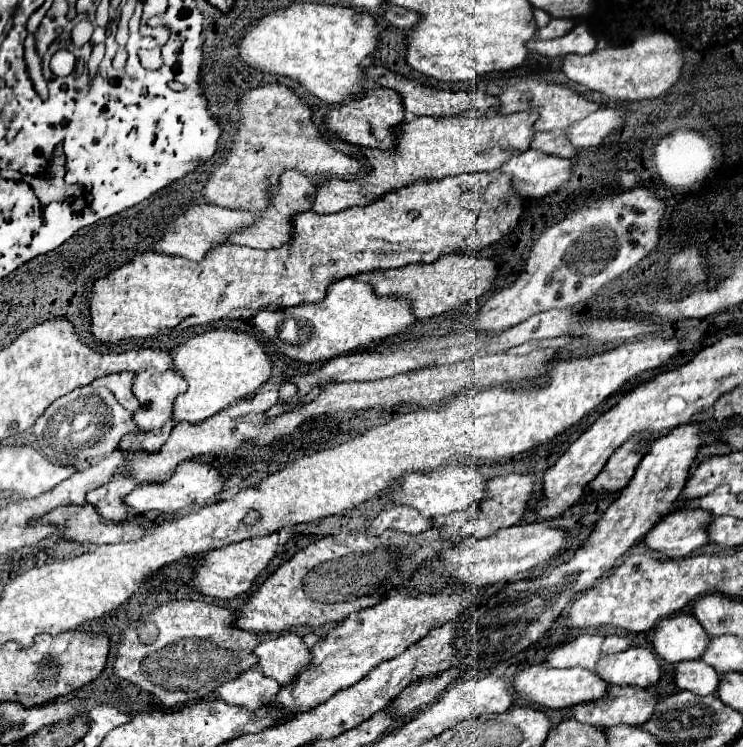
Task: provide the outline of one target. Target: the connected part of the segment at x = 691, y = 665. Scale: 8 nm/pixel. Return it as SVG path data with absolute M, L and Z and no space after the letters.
M683 661L675 667L675 683L679 689L697 693L697 695L709 695L719 689L719 673L707 665L705 661Z

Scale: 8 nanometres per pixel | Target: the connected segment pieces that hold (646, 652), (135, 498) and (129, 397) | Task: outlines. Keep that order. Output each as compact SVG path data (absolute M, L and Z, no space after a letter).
M631 647L623 653L607 655L597 665L597 675L609 685L651 687L659 681L659 661L651 649Z
M183 461L181 465L177 465L175 473L163 483L145 483L145 485L139 483L137 489L133 489L129 495L125 495L125 505L129 505L131 509L137 509L139 513L147 513L147 511L173 513L173 511L189 507L193 503L197 503L197 505L213 503L221 497L221 489L223 489L223 477L217 469L213 469L211 465L201 463L201 461Z
M121 371L121 373L111 373L107 377L99 377L91 385L93 387L107 387L127 411L135 413L139 409L139 401L131 391L131 387L133 387L133 373L131 371Z

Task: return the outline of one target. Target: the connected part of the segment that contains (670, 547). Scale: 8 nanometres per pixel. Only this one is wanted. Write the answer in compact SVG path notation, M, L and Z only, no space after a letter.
M702 509L673 511L645 535L645 543L665 557L687 557L709 543L709 533L705 533L709 519L713 513Z

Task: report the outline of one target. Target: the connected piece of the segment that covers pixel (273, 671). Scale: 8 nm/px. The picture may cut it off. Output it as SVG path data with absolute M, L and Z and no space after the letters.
M285 633L281 637L261 641L253 653L259 657L259 667L263 673L277 679L281 685L293 683L297 675L313 665L309 647L295 633Z

